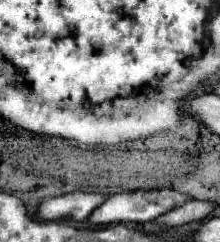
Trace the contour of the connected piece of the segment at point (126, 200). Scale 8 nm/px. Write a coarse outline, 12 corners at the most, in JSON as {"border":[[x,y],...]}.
{"border":[[174,190],[108,196],[90,216],[94,226],[150,222],[184,204]]}

